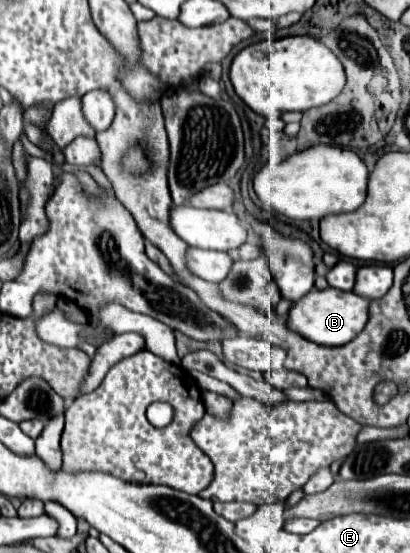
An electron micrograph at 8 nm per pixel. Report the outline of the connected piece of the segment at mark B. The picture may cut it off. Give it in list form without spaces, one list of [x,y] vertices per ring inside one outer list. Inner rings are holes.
[[[313,288],[309,294],[305,294],[299,302],[291,306],[287,316],[287,328],[311,342],[317,342],[323,346],[339,346],[353,340],[365,328],[365,322],[369,316],[367,306],[369,306],[369,300],[353,292],[343,292],[337,288],[325,288],[325,290]]]

